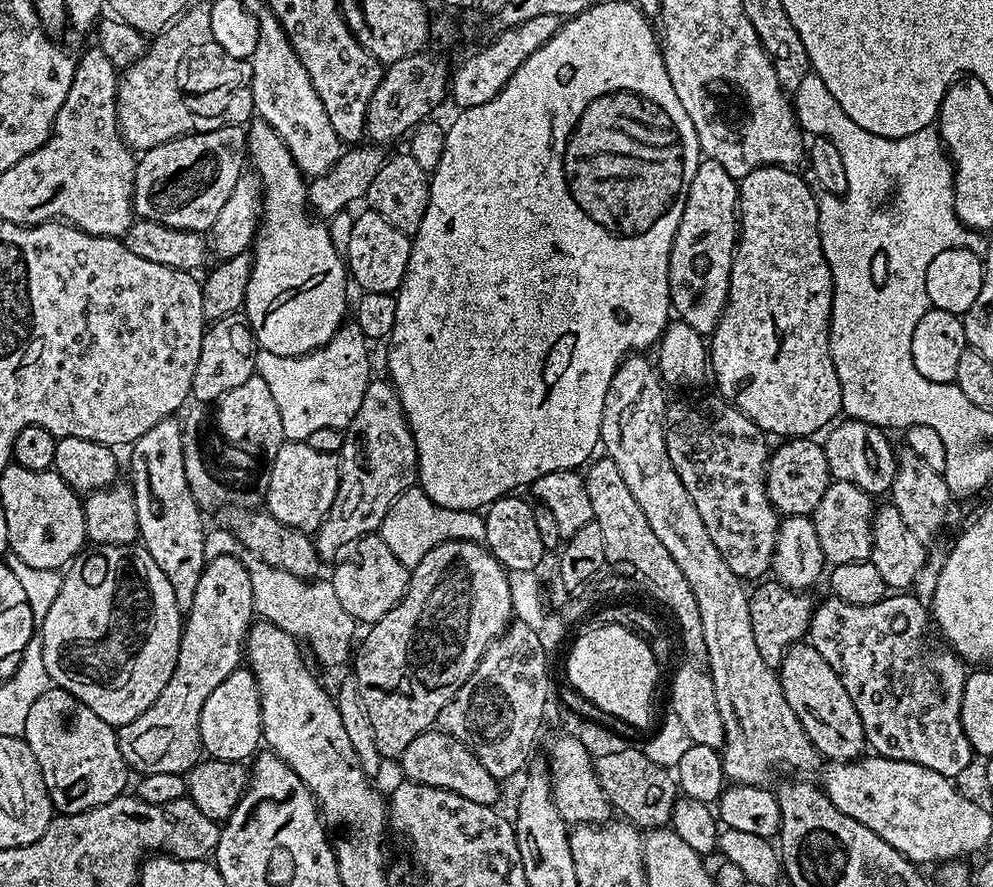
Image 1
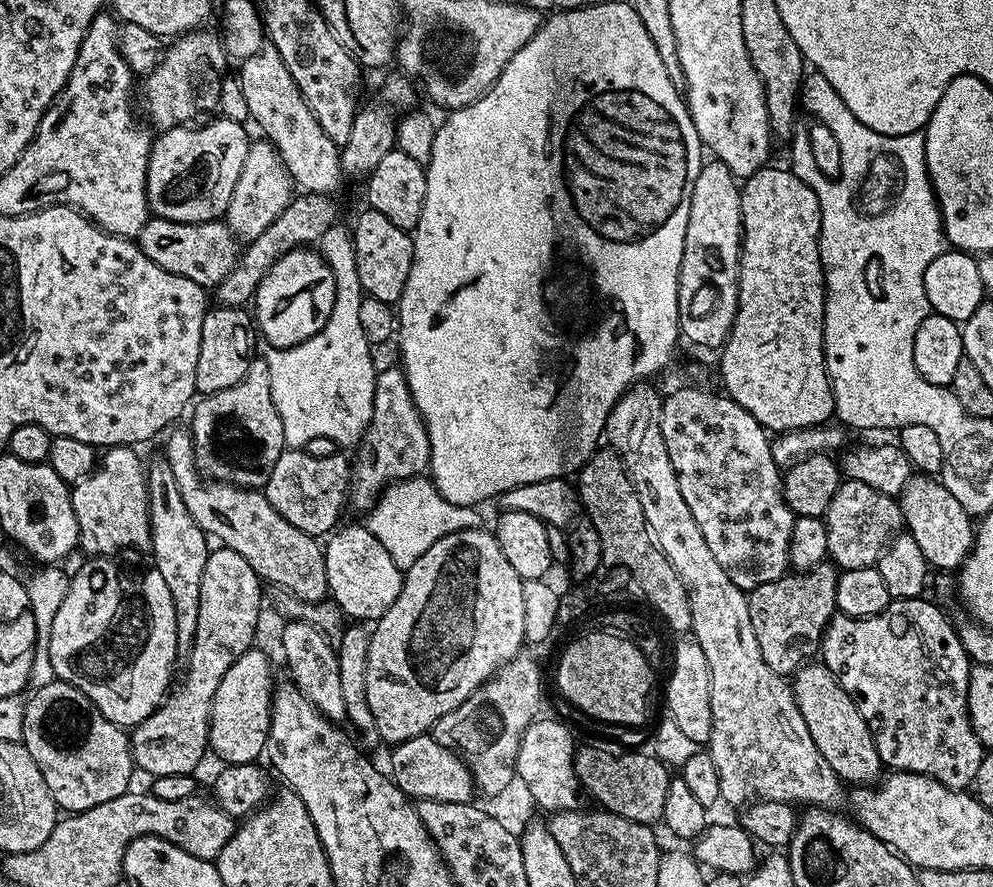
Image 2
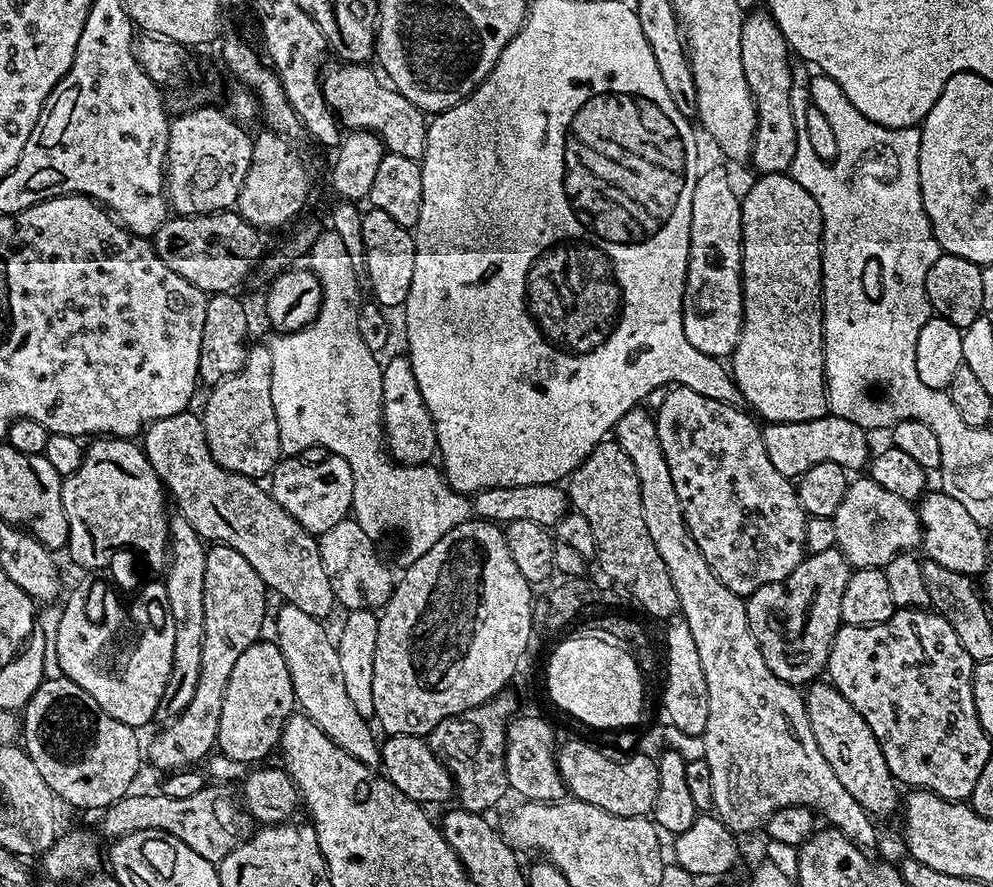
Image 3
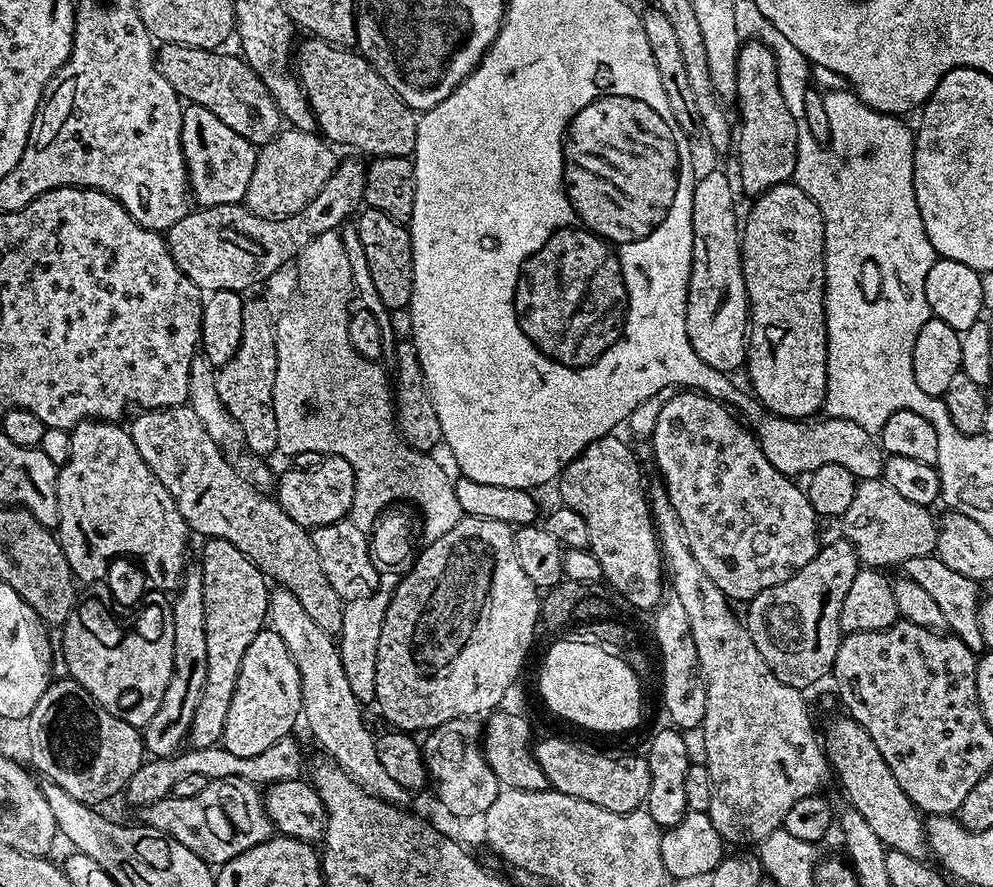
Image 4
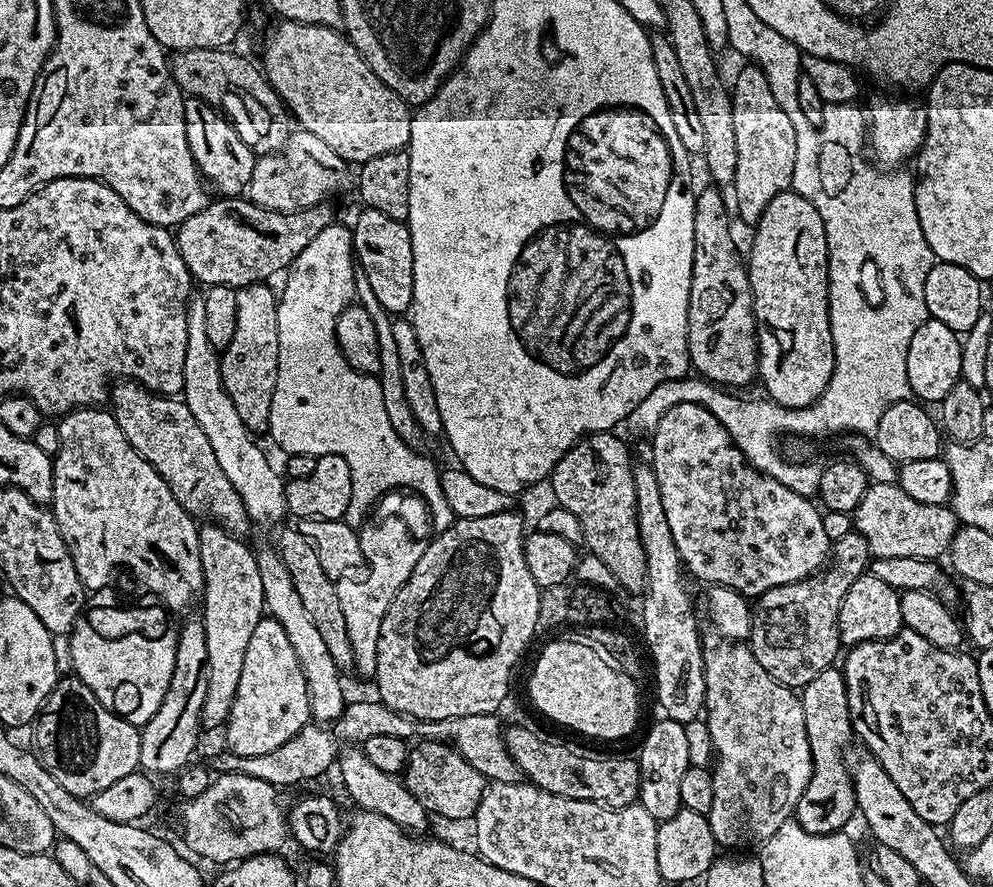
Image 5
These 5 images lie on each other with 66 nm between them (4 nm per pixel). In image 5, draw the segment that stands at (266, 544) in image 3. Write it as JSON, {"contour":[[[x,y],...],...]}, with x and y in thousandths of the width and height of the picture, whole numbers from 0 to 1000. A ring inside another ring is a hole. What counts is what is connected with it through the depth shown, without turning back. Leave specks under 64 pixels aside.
{"contour":[[[121,431],[112,439],[111,463],[119,480],[123,480],[127,498],[155,525],[167,548],[171,548],[175,561],[179,561],[194,584],[208,584],[232,602],[246,602],[252,595],[250,576],[240,552],[236,552],[232,539],[224,534],[224,525],[220,525],[220,515],[216,513],[207,488],[199,480],[184,450],[161,446],[136,431]],[[297,594],[290,595],[283,602],[280,621],[284,634],[288,634],[288,643],[292,643],[296,665],[300,665],[312,698],[324,715],[328,733],[332,733],[332,742],[336,742],[343,755],[353,754],[356,750],[356,733],[352,729],[352,715],[348,711],[348,692],[344,692],[344,682],[340,679],[338,655],[330,651],[328,643],[324,643],[320,625],[316,625],[316,616]]]}

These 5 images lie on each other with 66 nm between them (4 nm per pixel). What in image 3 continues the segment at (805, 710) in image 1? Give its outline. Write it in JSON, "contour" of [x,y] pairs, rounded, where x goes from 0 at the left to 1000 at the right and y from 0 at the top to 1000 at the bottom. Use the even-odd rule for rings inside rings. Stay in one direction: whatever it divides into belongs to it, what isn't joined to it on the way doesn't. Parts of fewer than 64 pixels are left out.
{"contour":[[[834,769],[826,770],[819,770],[813,777],[810,795],[816,809],[816,823],[820,823],[820,837],[824,837],[824,846],[828,846],[828,855],[836,859],[836,868],[840,868],[844,882],[852,886],[852,895],[858,896],[860,904],[864,904],[875,920],[896,919],[901,911],[903,914],[908,893],[905,893],[904,880],[896,873],[896,864],[892,864],[892,855],[888,855],[888,841],[884,841],[884,832],[880,832],[880,823],[872,818],[872,809],[852,791],[843,776]]]}

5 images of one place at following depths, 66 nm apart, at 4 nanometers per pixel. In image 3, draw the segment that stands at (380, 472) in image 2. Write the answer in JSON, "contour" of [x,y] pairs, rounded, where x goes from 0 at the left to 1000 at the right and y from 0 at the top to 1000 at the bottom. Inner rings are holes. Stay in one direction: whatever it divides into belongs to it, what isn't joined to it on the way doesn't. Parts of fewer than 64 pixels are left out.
{"contour":[[[410,400],[395,401],[385,410],[385,471],[387,498],[395,517],[401,523],[430,523],[440,513],[437,471],[429,462],[421,426],[417,426],[415,410]]]}

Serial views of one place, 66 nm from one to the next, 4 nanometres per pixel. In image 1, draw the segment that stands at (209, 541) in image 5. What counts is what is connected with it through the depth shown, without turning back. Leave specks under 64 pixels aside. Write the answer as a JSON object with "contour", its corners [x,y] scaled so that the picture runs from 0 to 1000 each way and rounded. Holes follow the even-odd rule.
{"contour":[[[224,627],[206,635],[205,641],[201,644],[199,652],[199,665],[195,665],[195,679],[187,688],[187,693],[183,699],[183,711],[181,714],[181,732],[179,733],[179,742],[175,751],[175,760],[171,760],[171,769],[167,769],[167,773],[163,778],[163,782],[159,782],[159,787],[144,803],[139,805],[139,809],[135,809],[135,814],[120,817],[117,831],[119,832],[119,841],[123,846],[123,855],[129,860],[130,867],[137,873],[175,873],[180,870],[188,873],[192,870],[196,861],[200,861],[203,856],[203,844],[201,841],[201,806],[203,805],[203,796],[207,796],[207,787],[211,787],[211,782],[216,782],[218,777],[224,769],[228,769],[228,764],[232,764],[232,760],[243,752],[244,741],[248,735],[248,723],[250,720],[250,709],[256,702],[256,691],[254,687],[253,674],[253,656],[252,647],[249,645],[247,632],[241,627]]]}

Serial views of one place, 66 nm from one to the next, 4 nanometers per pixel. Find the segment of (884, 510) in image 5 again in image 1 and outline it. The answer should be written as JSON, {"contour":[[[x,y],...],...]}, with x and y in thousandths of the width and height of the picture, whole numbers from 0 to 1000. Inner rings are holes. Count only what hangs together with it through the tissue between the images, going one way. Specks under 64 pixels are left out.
{"contour":[[[839,541],[834,547],[817,583],[820,602],[824,602],[824,616],[828,616],[828,625],[835,637],[877,631],[879,576],[879,560],[860,548],[860,543]]]}

